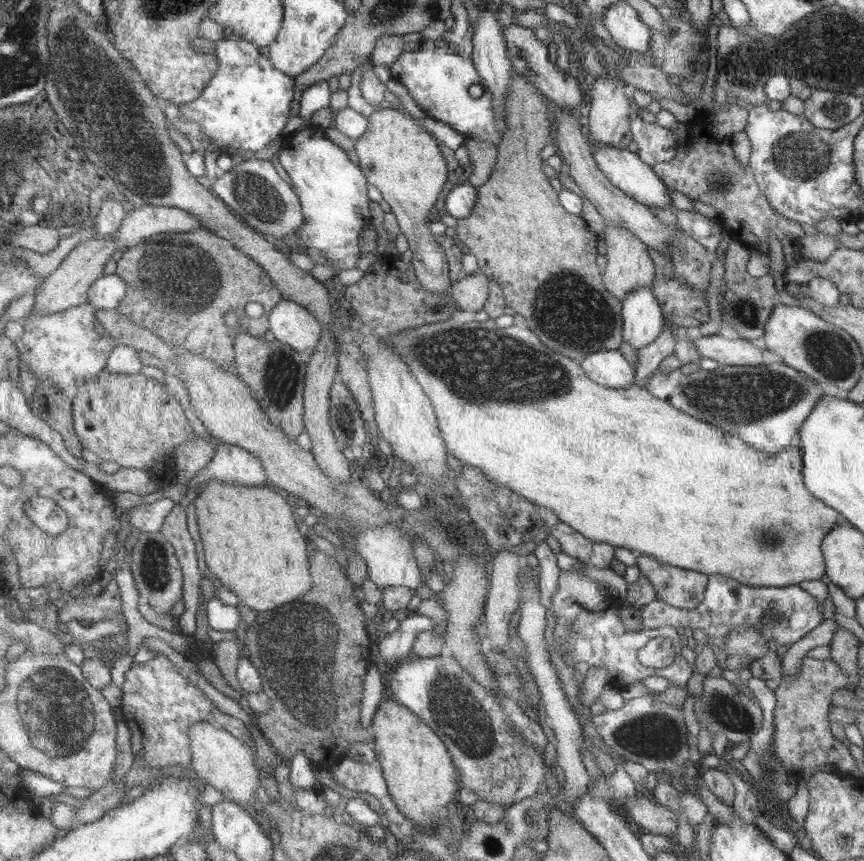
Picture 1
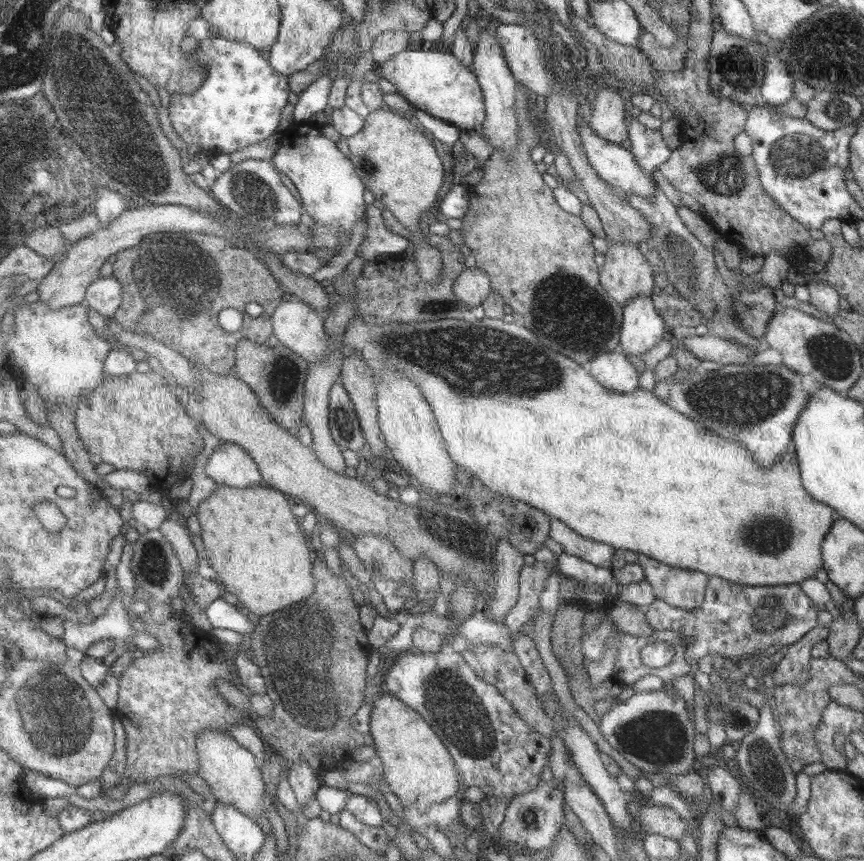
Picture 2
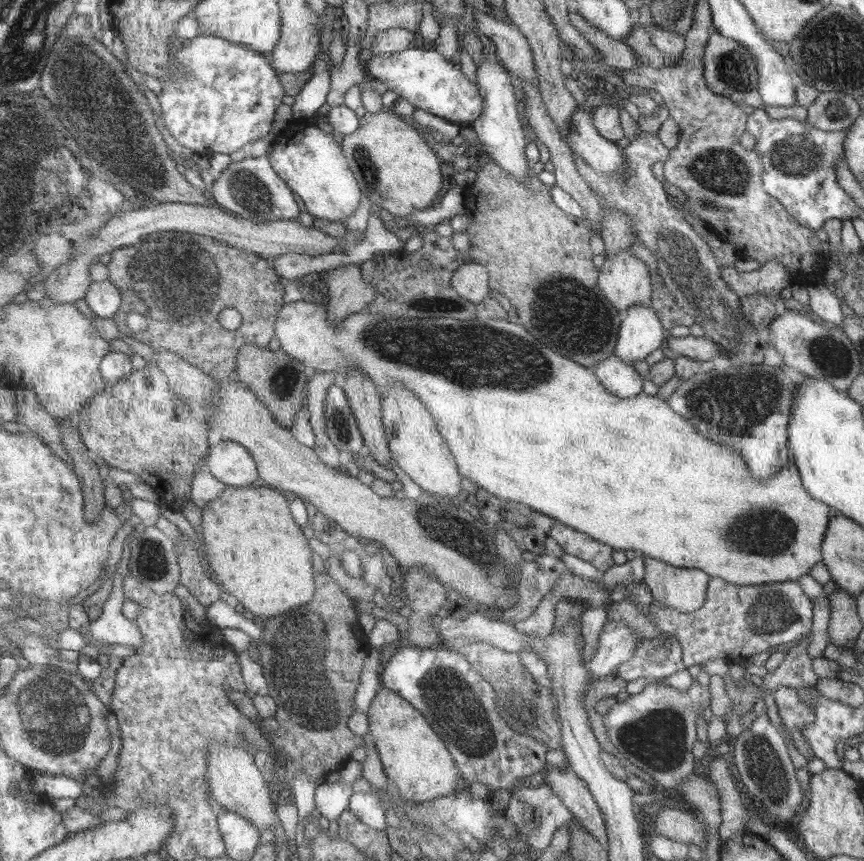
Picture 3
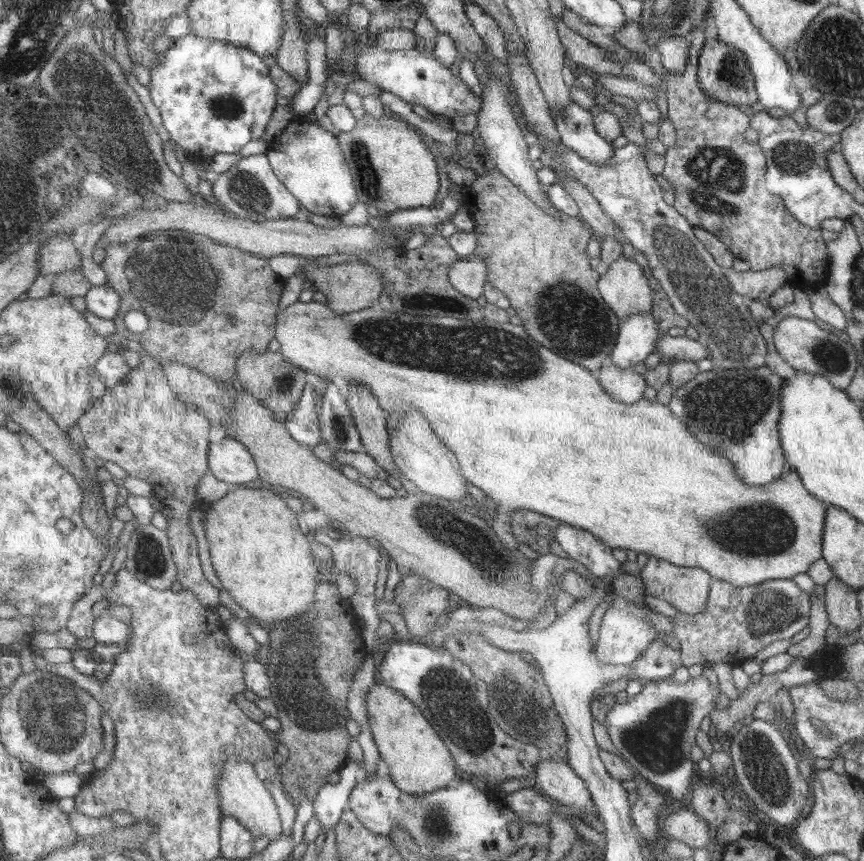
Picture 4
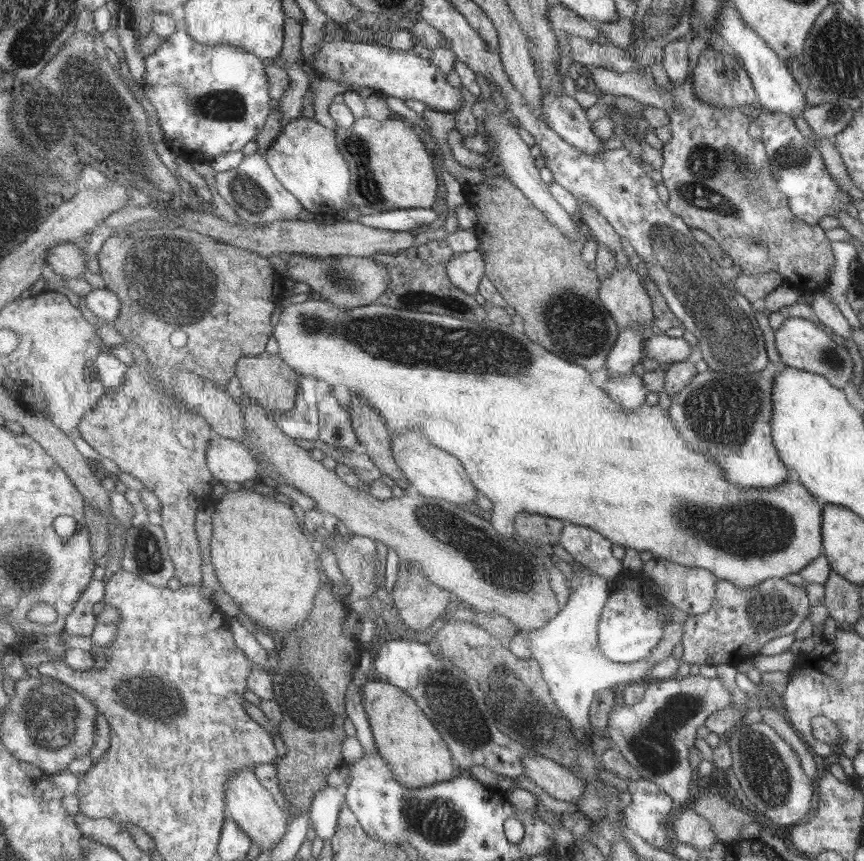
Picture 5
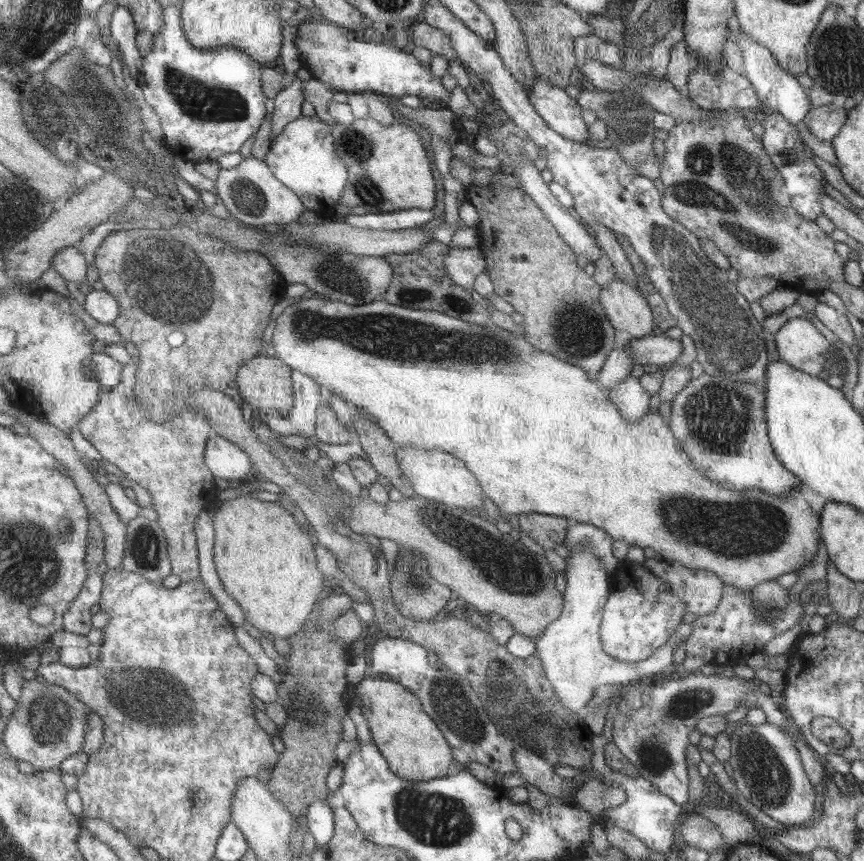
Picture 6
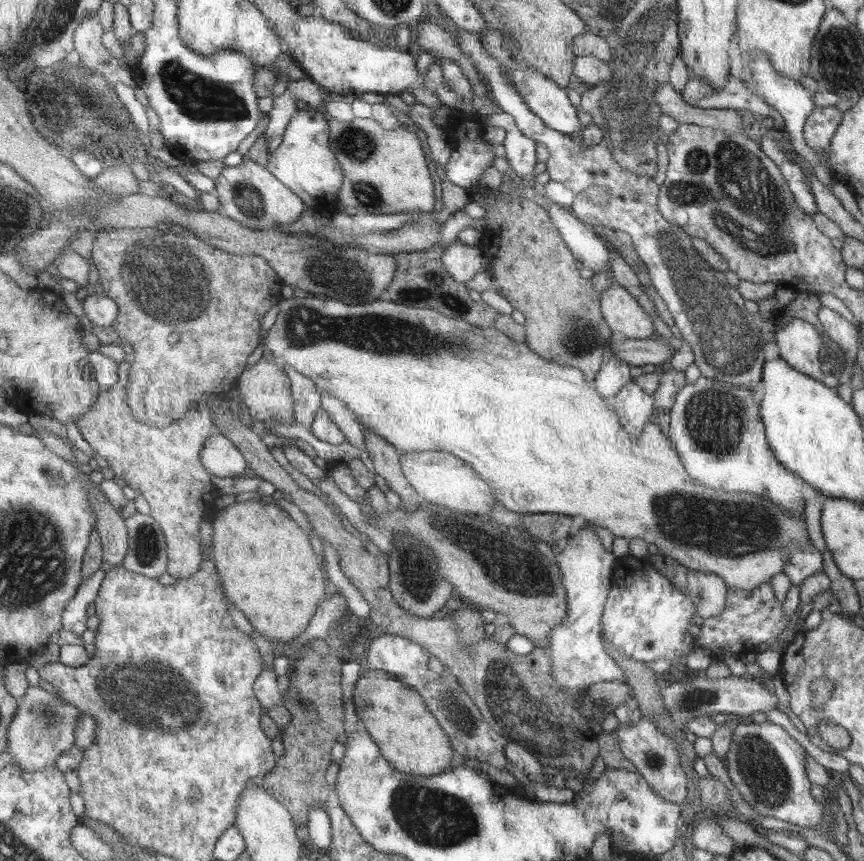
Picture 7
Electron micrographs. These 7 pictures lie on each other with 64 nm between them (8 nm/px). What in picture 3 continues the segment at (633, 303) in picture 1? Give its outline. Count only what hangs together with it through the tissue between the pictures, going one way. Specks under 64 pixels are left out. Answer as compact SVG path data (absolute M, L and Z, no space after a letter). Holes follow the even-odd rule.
M637 304L623 312L617 352L629 364L649 358L665 344L665 324L653 306Z

